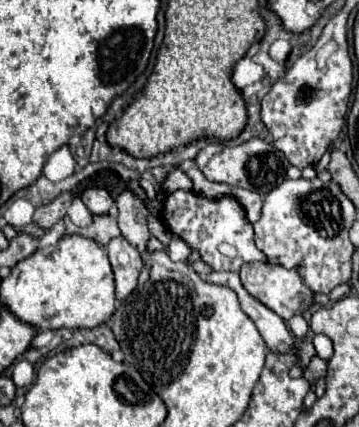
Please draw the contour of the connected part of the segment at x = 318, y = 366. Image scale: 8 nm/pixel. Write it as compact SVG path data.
M314 356L308 366L304 368L304 378L310 382L310 384L316 384L318 380L326 378L326 362L320 360L318 356Z

